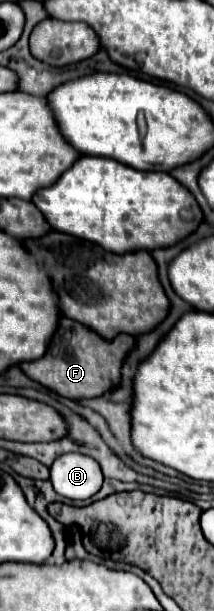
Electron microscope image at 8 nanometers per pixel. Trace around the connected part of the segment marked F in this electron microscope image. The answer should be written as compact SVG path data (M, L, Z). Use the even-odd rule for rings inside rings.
M61 320L59 332L55 334L55 344L65 344L65 348L49 348L43 358L33 362L23 362L23 372L43 386L55 390L57 394L71 398L71 400L83 400L83 398L97 398L105 392L111 392L121 382L121 366L125 356L135 348L135 336L119 334L115 340L107 342L87 326L75 322L75 320Z

